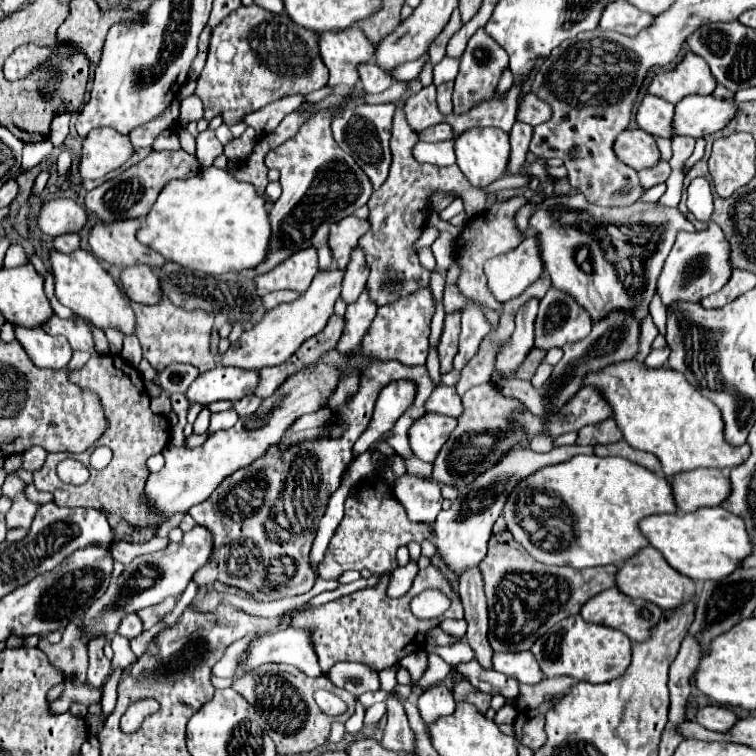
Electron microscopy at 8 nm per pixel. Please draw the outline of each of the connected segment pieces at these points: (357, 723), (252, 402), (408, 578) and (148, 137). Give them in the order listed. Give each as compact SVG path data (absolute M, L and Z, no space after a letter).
M358 701L358 703L356 703L356 713L346 721L346 733L350 733L350 735L360 733L362 721L364 721L364 707L362 707L362 703Z
M250 395L250 397L244 397L244 399L236 401L236 403L234 403L234 409L238 411L238 415L240 415L240 417L242 417L242 415L250 415L250 413L254 413L254 411L258 409L260 401L262 401L260 397Z
M410 561L404 567L398 567L392 573L392 579L390 579L390 585L388 585L388 595L390 597L402 597L410 589L416 573L418 573L418 563L416 561Z
M174 101L172 107L166 109L164 117L158 117L158 119L154 119L154 121L150 121L130 133L134 147L152 147L154 137L158 137L164 129L170 129L176 123L178 123L178 103Z

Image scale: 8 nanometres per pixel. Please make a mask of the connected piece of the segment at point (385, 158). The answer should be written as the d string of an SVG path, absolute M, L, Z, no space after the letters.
M382 103L382 105L346 105L332 121L334 139L348 155L354 157L354 161L362 167L362 171L368 175L372 189L376 191L382 187L382 183L388 177L392 155L388 147L390 139L390 121L394 115L394 103Z

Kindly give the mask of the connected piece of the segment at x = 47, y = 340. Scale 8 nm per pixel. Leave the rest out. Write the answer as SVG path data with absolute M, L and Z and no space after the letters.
M16 329L16 339L36 367L66 369L72 359L72 347L66 337L52 337L42 329Z

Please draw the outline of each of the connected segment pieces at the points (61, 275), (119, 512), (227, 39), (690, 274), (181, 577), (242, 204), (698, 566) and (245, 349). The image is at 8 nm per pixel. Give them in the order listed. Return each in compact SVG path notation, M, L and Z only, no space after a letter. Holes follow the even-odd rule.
M78 249L70 255L64 255L60 251L50 253L50 263L52 263L52 273L56 279L56 297L62 305L74 311L74 315L90 321L96 329L118 329L124 335L134 335L136 333L136 315L130 307L130 301L124 299L124 293L116 285L116 281L104 271L100 261L84 251Z
M92 355L90 361L80 371L70 373L70 381L78 383L80 387L94 389L100 395L106 409L106 419L110 421L110 427L100 437L100 441L104 441L104 445L114 451L112 463L102 471L90 467L90 479L84 485L76 487L62 483L56 475L56 465L72 455L48 453L46 465L34 473L34 485L40 491L50 491L54 495L56 505L102 509L104 513L108 513L110 527L118 533L118 537L128 537L134 525L142 525L138 493L142 493L142 485L146 485L146 477L150 475L146 459L154 453L160 453L162 447L168 443L170 425L166 417L152 413L150 399L138 369L124 361L120 355ZM126 517L130 517L130 525L126 523Z
M258 5L240 7L226 21L222 21L212 31L210 51L206 65L200 73L196 95L204 101L204 119L212 121L216 115L222 115L226 125L236 125L240 117L254 113L266 107L272 101L278 101L288 95L306 95L310 91L322 89L328 83L328 69L318 51L318 33L304 29L290 21L286 13L270 13Z
M708 221L706 231L678 233L676 243L674 243L674 247L664 263L664 269L660 273L660 279L658 279L658 295L666 309L678 301L700 303L710 293L720 291L728 283L730 275L732 275L730 243L726 241L726 235L720 229L720 225Z
M196 525L192 531L184 533L180 543L168 543L168 547L164 547L156 553L136 557L130 565L126 565L124 573L118 579L112 579L104 597L100 597L88 609L88 613L84 617L84 627L86 627L88 639L92 639L100 633L106 633L108 637L112 637L118 629L118 621L126 613L136 613L138 609L158 605L166 597L180 597L184 593L184 589L188 587L190 579L194 577L194 573L202 565L206 565L212 549L214 549L212 533L206 527Z
M210 165L202 169L200 175L192 179L170 181L170 185L162 189L152 211L146 215L142 229L138 231L138 241L164 255L166 261L216 276L228 271L244 271L258 267L268 255L270 235L272 229L266 211L266 199L256 193L254 185L236 181L224 169Z
M722 507L698 509L698 513L670 513L650 515L640 521L640 531L646 535L652 547L656 547L664 559L682 575L702 581L720 581L742 567L742 561L754 551L742 517L728 513Z
M342 269L318 271L310 289L300 299L296 299L294 303L278 305L274 311L268 311L250 331L244 331L240 341L236 345L232 345L224 355L220 355L222 365L232 365L232 367L240 367L240 369L262 369L262 367L280 365L282 361L292 357L294 351L306 339L318 335L326 327L328 319L332 317L334 303L340 297L342 279L344 279Z

